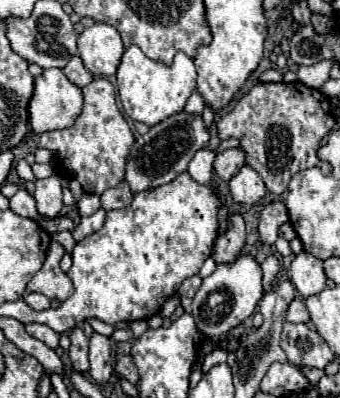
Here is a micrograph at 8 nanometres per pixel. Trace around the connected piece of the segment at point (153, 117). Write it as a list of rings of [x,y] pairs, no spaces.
[[[129,46],[125,50],[117,70],[117,88],[125,114],[131,120],[145,122],[149,126],[159,124],[161,120],[169,118],[175,112],[181,112],[185,108],[187,98],[195,90],[195,80],[197,80],[195,64],[183,52],[177,52],[175,62],[171,66],[165,66],[161,62],[147,58],[139,46]]]

